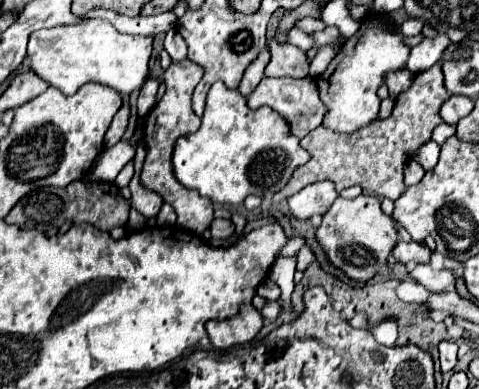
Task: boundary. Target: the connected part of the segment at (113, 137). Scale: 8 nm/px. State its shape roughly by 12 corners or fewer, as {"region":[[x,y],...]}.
{"region":[[128,105],[114,115],[104,137],[106,147],[122,139],[128,125]]}

